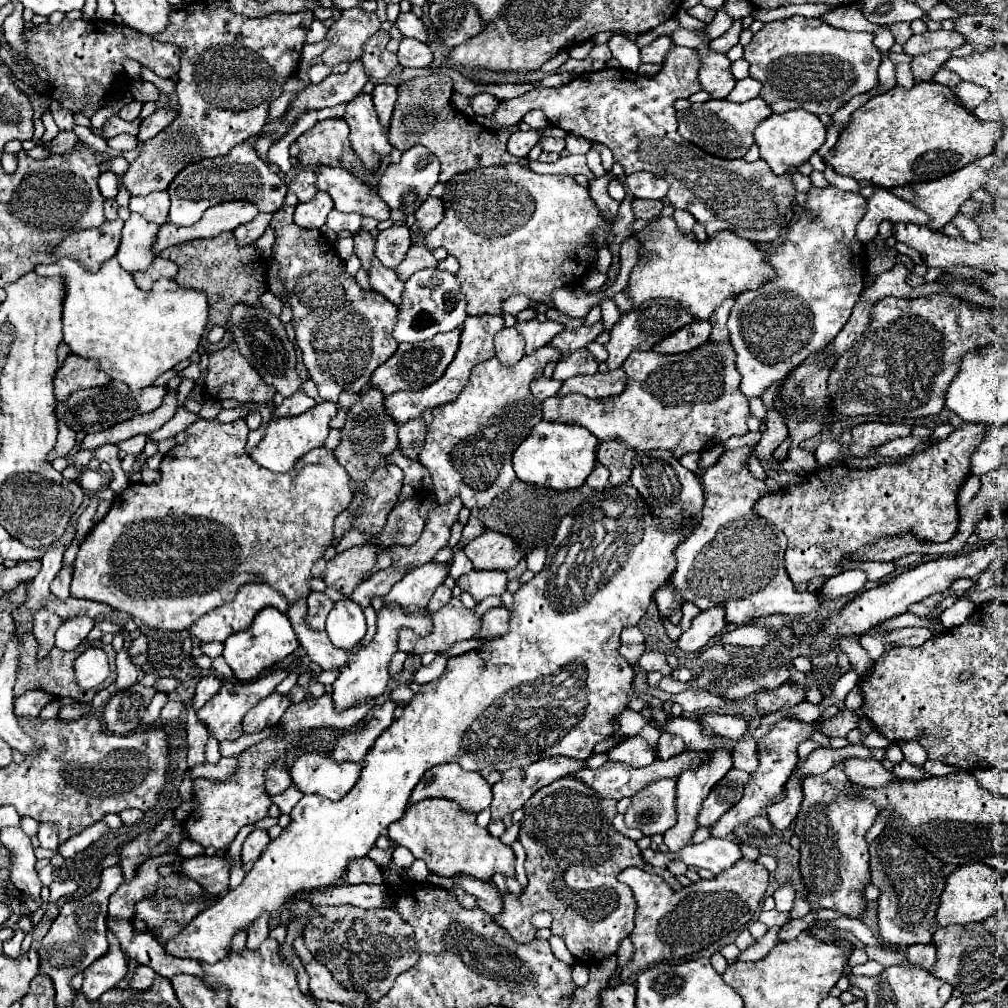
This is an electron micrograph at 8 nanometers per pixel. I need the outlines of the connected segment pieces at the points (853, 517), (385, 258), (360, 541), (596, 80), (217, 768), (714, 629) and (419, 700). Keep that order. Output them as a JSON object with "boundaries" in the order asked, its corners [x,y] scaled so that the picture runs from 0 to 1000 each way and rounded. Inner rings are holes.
{"boundaries":[[[[954,420],[940,436],[927,439],[919,449],[907,451],[891,461],[873,461],[869,465],[845,465],[839,461],[817,463],[810,469],[802,471],[802,477],[794,483],[778,485],[774,489],[766,489],[756,493],[748,507],[758,515],[766,517],[780,533],[780,566],[786,578],[804,576],[806,572],[827,572],[837,564],[831,561],[833,557],[845,557],[847,549],[851,549],[857,541],[867,539],[873,533],[907,529],[915,537],[937,539],[942,537],[950,525],[950,485],[962,471],[962,453],[966,451],[968,443],[978,432],[978,422],[968,420]]],[[[389,223],[375,231],[371,253],[379,259],[381,265],[393,267],[393,263],[401,257],[405,247],[407,247],[407,227]]],[[[347,525],[347,527],[337,535],[337,539],[333,541],[333,547],[339,549],[339,547],[351,543],[351,541],[363,541],[363,539],[367,539],[367,533],[359,531],[355,525]]],[[[669,45],[661,53],[657,70],[649,76],[601,66],[591,72],[573,74],[558,86],[530,88],[516,96],[496,100],[490,114],[472,114],[470,120],[484,128],[498,128],[514,124],[524,110],[538,108],[550,126],[601,144],[607,150],[609,160],[619,166],[621,174],[643,170],[661,178],[665,182],[661,193],[665,203],[687,211],[688,217],[700,225],[702,235],[722,227],[732,235],[748,237],[752,241],[768,239],[780,221],[780,211],[788,199],[784,174],[768,174],[756,158],[742,162],[738,158],[720,160],[702,154],[677,138],[671,130],[669,100],[694,90],[692,66],[694,59],[688,49]]],[[[220,751],[216,759],[196,759],[190,765],[185,765],[185,769],[190,769],[192,773],[196,771],[204,771],[204,773],[212,773],[212,775],[224,775],[234,763],[234,751]]],[[[716,602],[696,606],[692,612],[688,612],[685,624],[677,628],[677,632],[673,634],[673,642],[681,648],[694,646],[706,632],[714,630],[720,624],[720,620],[720,606],[716,606]]],[[[623,479],[587,487],[554,521],[550,537],[544,543],[542,564],[532,568],[528,576],[520,578],[510,588],[510,598],[504,604],[504,628],[498,630],[498,634],[484,634],[476,646],[448,652],[435,674],[421,678],[401,701],[399,709],[391,713],[363,747],[357,773],[343,791],[329,797],[319,789],[302,789],[288,807],[288,818],[264,840],[254,858],[244,866],[240,878],[226,884],[190,912],[179,928],[163,938],[165,943],[173,949],[214,955],[228,943],[230,928],[236,922],[246,922],[262,904],[278,904],[282,896],[298,884],[335,876],[347,852],[363,850],[379,822],[399,813],[409,783],[431,759],[450,755],[460,765],[504,765],[552,749],[583,753],[593,735],[613,725],[613,717],[607,715],[623,703],[625,689],[639,695],[645,693],[641,688],[629,684],[629,666],[613,648],[615,628],[619,622],[631,620],[641,610],[647,590],[669,568],[669,543],[673,543],[690,521],[688,513],[683,511],[677,511],[675,517],[653,515],[645,509],[637,491]],[[563,602],[565,610],[560,610]]]]}

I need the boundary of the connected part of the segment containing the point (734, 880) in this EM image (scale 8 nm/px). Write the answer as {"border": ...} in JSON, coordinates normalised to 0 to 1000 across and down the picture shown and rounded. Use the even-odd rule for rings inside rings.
{"border":[[[734,852],[704,874],[694,872],[692,876],[677,880],[675,884],[663,882],[659,872],[631,860],[617,864],[613,872],[627,880],[631,892],[631,920],[625,926],[629,949],[623,959],[617,961],[617,973],[649,955],[677,955],[687,945],[704,939],[726,924],[732,924],[746,912],[762,880],[762,864],[754,856],[740,852]]]}

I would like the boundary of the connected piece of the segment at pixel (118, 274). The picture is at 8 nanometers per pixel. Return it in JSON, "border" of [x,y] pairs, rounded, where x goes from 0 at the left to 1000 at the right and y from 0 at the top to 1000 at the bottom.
{"border":[[[111,255],[101,261],[99,269],[89,271],[79,265],[73,257],[60,257],[52,263],[38,263],[36,271],[40,273],[62,273],[65,277],[65,295],[63,295],[63,338],[69,342],[71,350],[97,358],[97,364],[105,368],[109,376],[127,380],[131,386],[141,386],[151,382],[161,370],[173,366],[179,358],[187,356],[196,348],[200,330],[206,320],[206,297],[200,289],[183,287],[171,277],[157,277],[149,289],[141,289],[133,283],[133,277],[119,261]]]}

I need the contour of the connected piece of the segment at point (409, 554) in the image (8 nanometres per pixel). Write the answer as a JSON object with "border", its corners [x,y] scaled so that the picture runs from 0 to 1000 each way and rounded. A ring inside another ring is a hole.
{"border":[[[446,495],[446,499],[433,499],[433,503],[425,509],[421,527],[417,535],[409,541],[389,541],[389,561],[397,564],[411,564],[415,561],[427,559],[433,549],[444,541],[446,523],[454,517],[454,509],[458,505],[458,497]]]}

